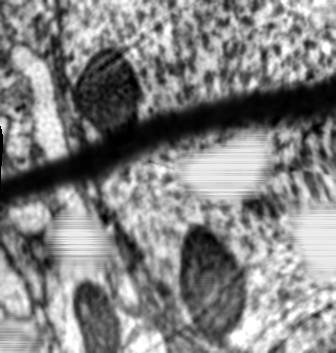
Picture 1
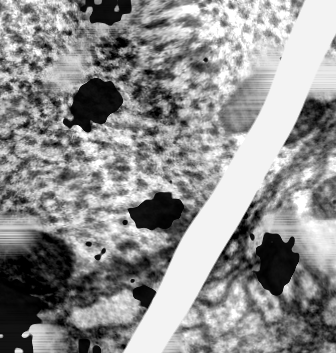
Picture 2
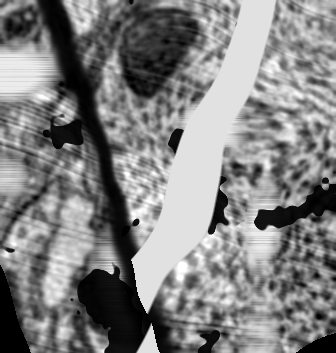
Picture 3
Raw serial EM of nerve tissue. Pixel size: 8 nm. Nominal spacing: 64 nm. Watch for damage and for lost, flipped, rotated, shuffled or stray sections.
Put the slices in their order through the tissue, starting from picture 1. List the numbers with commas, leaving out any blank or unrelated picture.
1, 2, 3

